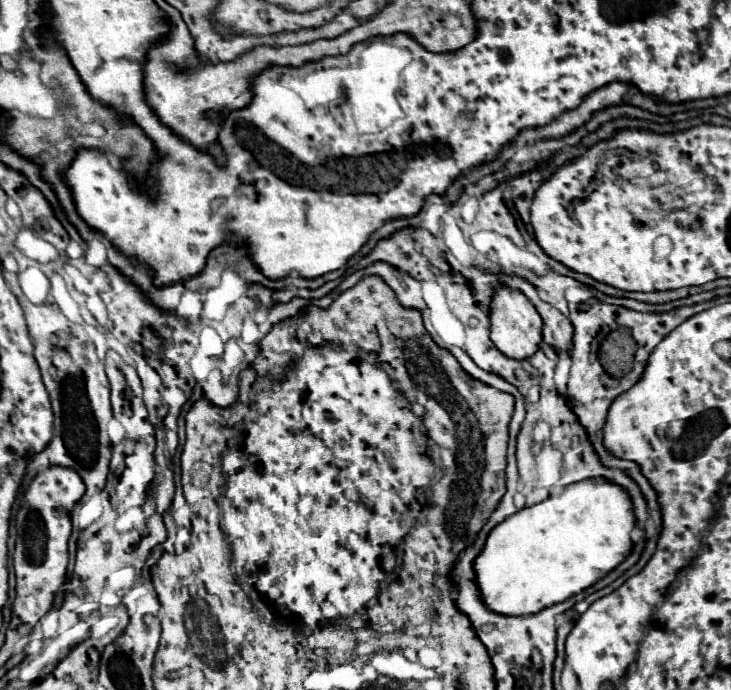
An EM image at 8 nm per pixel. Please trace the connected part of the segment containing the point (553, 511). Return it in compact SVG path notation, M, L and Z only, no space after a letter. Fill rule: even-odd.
M592 479L572 483L564 487L562 493L552 495L538 505L516 511L490 531L484 549L474 559L476 585L480 587L482 603L486 605L486 609L498 615L520 617L566 601L568 597L594 585L600 577L604 577L624 561L624 557L632 549L632 527L634 513L628 493L604 479L602 483L594 483Z

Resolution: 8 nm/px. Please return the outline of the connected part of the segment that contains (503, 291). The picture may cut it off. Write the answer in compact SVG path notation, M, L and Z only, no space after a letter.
M506 287L496 289L492 299L492 311L490 311L490 339L498 347L500 353L508 355L510 359L528 359L538 351L538 345L542 341L542 319L534 305L520 293Z

